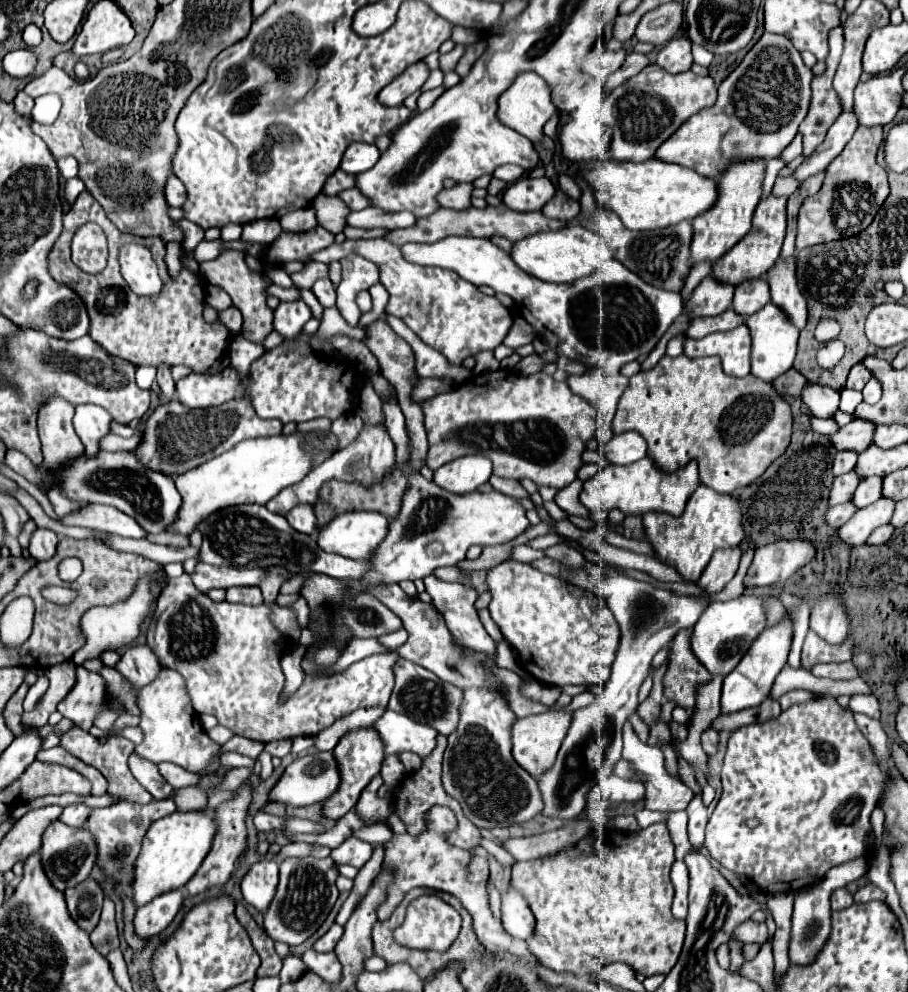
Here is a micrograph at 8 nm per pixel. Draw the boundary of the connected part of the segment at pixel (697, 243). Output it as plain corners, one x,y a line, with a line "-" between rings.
762,158
730,162
722,170
718,178
718,198
714,206
692,220
692,226
696,230
692,240
692,264
700,260
710,260
710,262
718,260
722,254
726,254
736,242
740,242
746,236
746,232
752,226
752,214
762,196
764,172
766,172
766,160

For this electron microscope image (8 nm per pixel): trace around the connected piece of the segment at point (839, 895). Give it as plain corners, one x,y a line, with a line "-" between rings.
840,888
832,894
832,910
844,910
848,906
852,906
852,894
846,888

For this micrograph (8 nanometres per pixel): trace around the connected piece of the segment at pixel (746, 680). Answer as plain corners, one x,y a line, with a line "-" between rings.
786,612
786,618
778,626
764,630
760,634
760,638
754,640
754,644
750,646
746,656
740,660
740,664
728,676
724,676
720,714
734,714
734,712
740,712
746,708
756,708
768,698
774,678
778,676
778,672
782,670
782,666
788,660
788,652
790,652
790,644
792,644
792,632
794,632
792,630
792,616
790,616
790,612

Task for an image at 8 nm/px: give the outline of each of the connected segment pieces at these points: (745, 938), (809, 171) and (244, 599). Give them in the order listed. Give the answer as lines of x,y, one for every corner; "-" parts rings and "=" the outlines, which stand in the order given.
746,920
738,926
738,930
732,932
730,938
740,940
740,942
754,942
754,944
762,946
768,940
768,928
766,928
766,924
756,924
752,920
=
850,110
850,112
842,112
838,116
838,120
830,126
826,140
818,146
818,150
806,158
806,162
796,170
796,178
798,180
806,180
808,176
814,176
822,170
826,170
826,166
844,150
844,146
850,142
850,138
854,136
858,128
858,116
=
240,586
240,588
228,588
226,590
228,602
242,602
242,604
262,604
262,592
256,586

